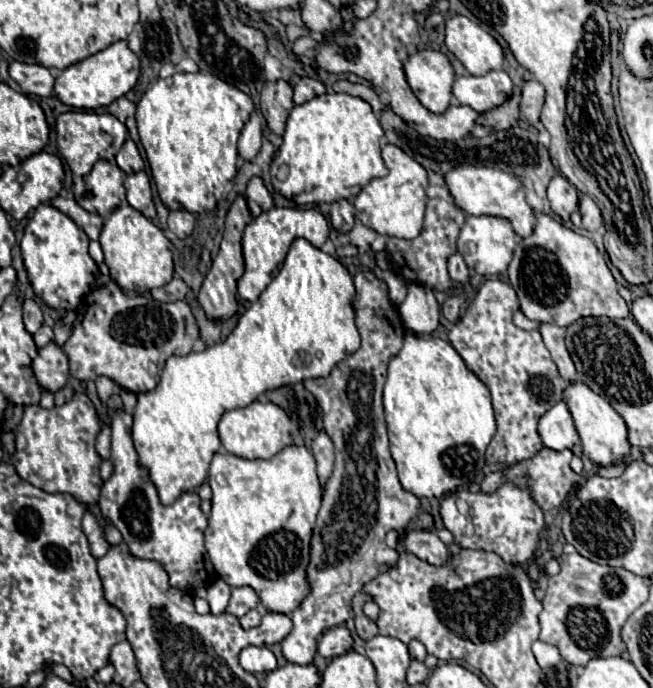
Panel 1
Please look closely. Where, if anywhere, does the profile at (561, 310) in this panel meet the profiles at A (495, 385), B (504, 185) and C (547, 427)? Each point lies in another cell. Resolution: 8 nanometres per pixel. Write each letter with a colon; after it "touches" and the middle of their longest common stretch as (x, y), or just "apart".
A: touches (514, 291)
B: touches (533, 229)
C: apart

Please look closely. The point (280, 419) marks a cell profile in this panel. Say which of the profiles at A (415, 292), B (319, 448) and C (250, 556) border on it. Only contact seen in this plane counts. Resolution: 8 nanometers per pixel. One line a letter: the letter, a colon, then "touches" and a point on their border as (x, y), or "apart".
A: apart
B: apart
C: touches (257, 458)

